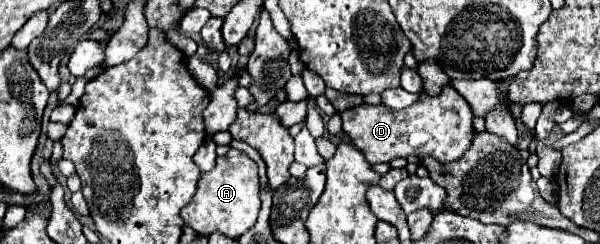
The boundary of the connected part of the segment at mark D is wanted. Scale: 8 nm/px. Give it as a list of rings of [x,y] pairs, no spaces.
[[[450,85],[442,89],[440,95],[428,97],[426,93],[420,95],[416,105],[408,109],[388,109],[384,105],[358,105],[344,113],[342,117],[342,131],[350,135],[352,143],[364,153],[368,163],[390,163],[396,157],[408,155],[432,155],[442,163],[456,161],[464,155],[472,141],[472,111],[464,97],[456,93]]]

